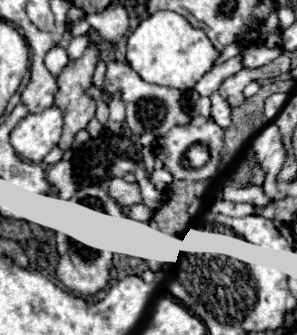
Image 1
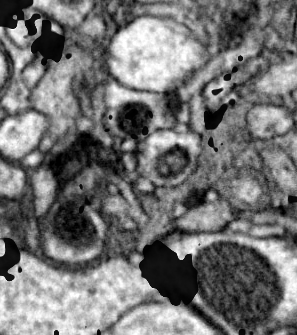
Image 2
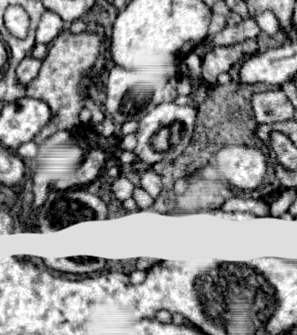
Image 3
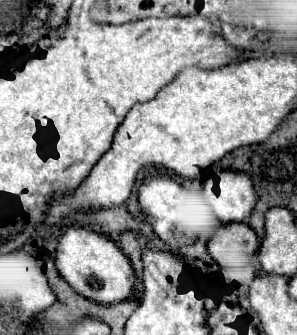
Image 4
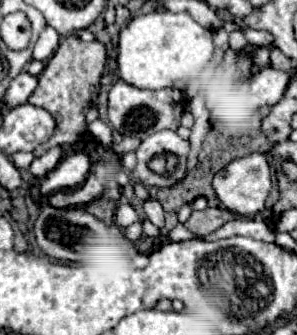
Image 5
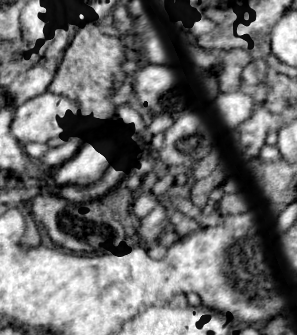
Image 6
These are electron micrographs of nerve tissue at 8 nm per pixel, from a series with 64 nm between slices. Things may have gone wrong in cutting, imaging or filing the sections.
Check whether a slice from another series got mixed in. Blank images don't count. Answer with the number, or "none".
4

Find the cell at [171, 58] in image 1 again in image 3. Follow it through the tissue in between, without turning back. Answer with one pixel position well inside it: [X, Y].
[153, 28]

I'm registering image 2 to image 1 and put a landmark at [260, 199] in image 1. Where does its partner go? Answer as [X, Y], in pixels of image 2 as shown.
[281, 220]

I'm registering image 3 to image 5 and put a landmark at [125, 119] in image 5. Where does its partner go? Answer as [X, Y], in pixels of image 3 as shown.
[124, 104]

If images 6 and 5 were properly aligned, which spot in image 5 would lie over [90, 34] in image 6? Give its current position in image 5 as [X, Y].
[78, 41]

